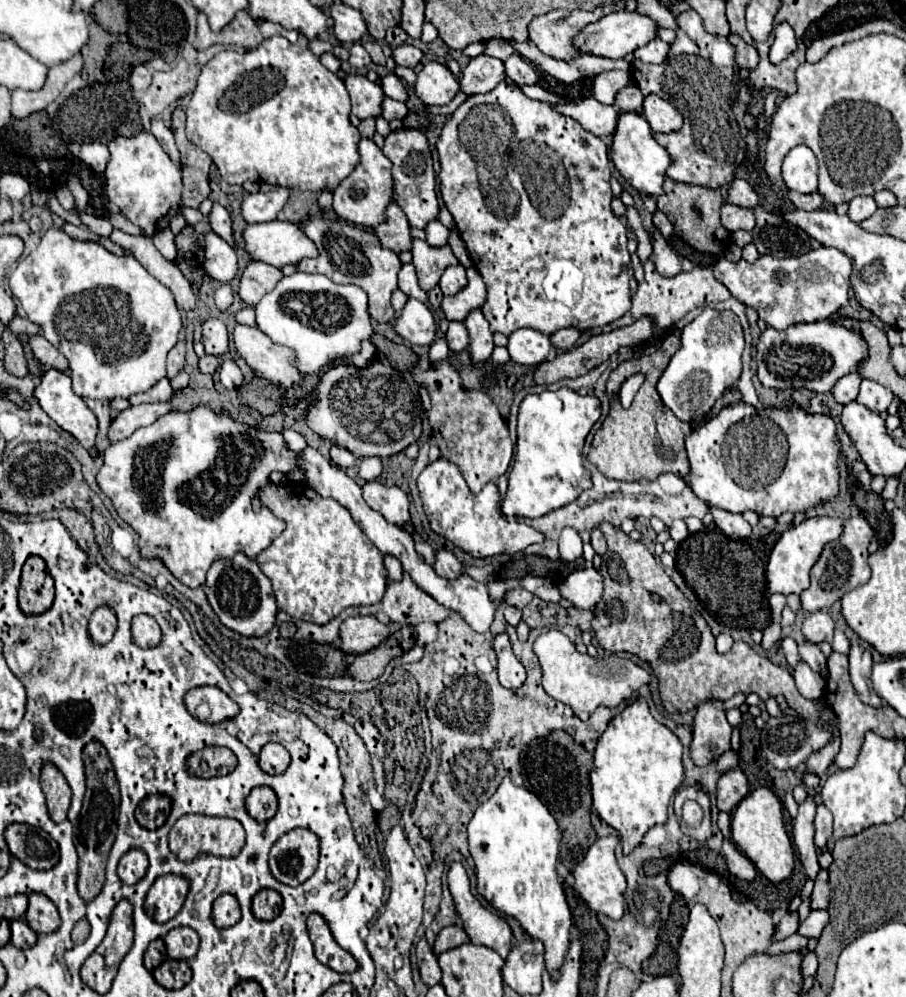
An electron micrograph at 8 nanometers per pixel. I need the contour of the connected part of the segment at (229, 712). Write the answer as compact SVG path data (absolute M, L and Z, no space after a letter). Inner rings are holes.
M198 686L198 688L188 690L184 696L184 704L186 704L190 714L194 714L196 706L202 702L206 702L210 706L210 716L206 720L210 724L230 720L238 714L238 704L216 686Z

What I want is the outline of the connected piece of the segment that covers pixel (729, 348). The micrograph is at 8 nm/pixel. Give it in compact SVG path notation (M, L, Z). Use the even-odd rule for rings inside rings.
M704 308L704 312L682 330L680 348L670 358L668 368L658 380L658 394L662 402L682 422L706 418L714 402L722 396L722 392L734 386L734 382L738 382L738 376L742 372L740 362L742 350L744 350L744 336L738 316L730 310L718 312L712 308Z

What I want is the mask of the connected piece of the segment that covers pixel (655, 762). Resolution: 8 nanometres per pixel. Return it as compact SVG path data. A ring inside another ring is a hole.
M638 698L610 720L594 750L590 790L594 800L592 806L600 820L620 832L622 852L626 856L640 846L644 834L652 826L666 824L670 800L682 782L682 744L664 724L654 720L644 698Z

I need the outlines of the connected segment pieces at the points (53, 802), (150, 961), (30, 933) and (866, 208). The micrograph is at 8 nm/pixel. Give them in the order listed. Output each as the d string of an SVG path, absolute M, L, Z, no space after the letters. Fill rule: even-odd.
M46 762L42 766L40 784L42 784L42 792L46 796L50 818L54 822L64 822L68 806L70 806L70 796L72 796L66 778L52 762Z
M154 940L148 946L146 954L144 954L144 966L148 970L154 970L158 964L164 962L164 958L166 958L166 946L164 946L164 942L162 940Z
M12 920L10 922L10 930L12 930L12 944L16 948L32 948L38 940L38 934L26 924L26 920Z
M856 196L854 200L850 200L848 216L852 222L862 222L870 218L874 212L876 212L876 202L872 196Z

